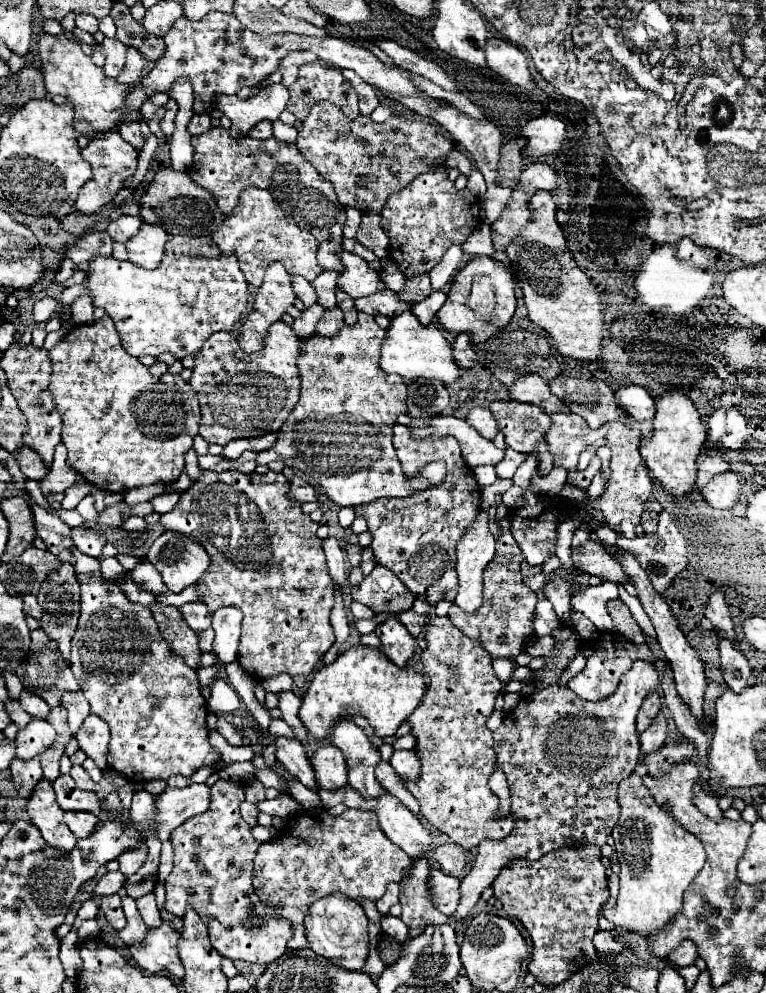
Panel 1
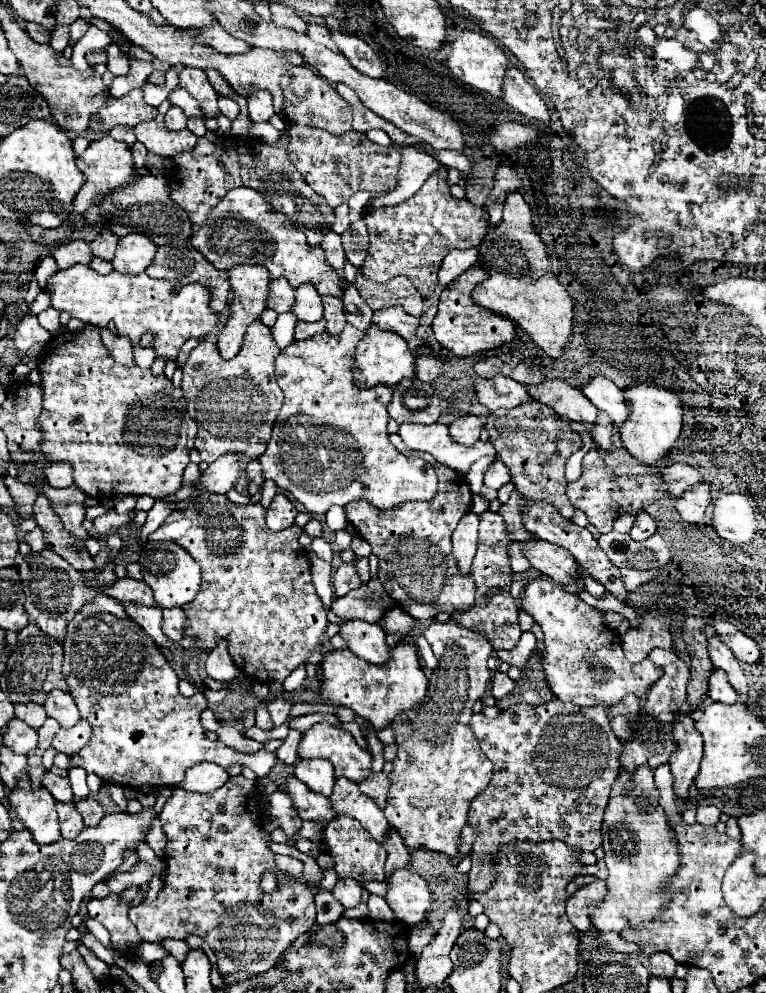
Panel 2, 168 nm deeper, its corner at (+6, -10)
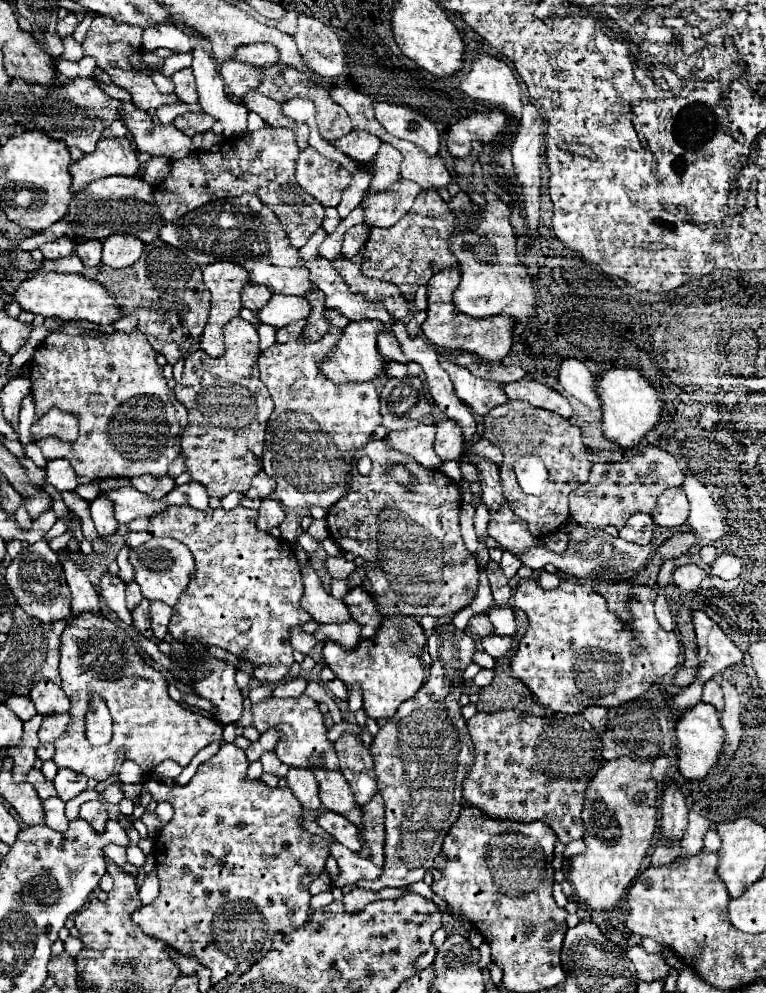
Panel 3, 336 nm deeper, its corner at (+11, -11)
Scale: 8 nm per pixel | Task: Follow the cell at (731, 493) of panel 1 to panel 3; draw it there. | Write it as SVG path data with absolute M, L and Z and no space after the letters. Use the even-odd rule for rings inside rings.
M681 486L669 488L667 492L663 492L659 496L657 508L653 512L655 524L675 528L675 526L685 524L687 516L689 516L689 502L687 502L687 496Z

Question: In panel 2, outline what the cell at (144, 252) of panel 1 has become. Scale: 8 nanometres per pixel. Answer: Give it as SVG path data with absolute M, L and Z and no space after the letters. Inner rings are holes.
M130 233L118 239L118 247L112 259L114 271L120 273L142 273L154 259L156 245L146 235Z

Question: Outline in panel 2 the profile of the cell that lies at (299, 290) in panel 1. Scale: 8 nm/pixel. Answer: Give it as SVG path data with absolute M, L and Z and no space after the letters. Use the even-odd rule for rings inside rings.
M278 277L270 283L268 293L268 309L274 309L276 313L286 313L292 309L294 303L294 289L288 285L284 277Z

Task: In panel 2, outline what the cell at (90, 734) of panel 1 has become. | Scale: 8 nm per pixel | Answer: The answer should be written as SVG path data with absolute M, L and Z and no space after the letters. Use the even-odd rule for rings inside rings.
M80 719L74 727L70 729L60 729L54 739L52 739L52 747L60 753L66 753L66 755L74 755L78 753L88 741L90 741L90 733L92 733L92 727L88 721Z

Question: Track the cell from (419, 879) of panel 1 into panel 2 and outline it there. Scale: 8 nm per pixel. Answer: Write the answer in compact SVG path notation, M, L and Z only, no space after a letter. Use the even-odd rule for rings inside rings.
M396 829L388 831L388 839L384 839L384 849L388 853L386 859L386 873L392 873L398 867L410 867L410 853L402 843L402 837L396 833Z

